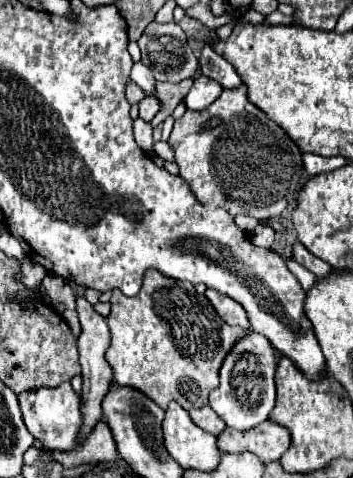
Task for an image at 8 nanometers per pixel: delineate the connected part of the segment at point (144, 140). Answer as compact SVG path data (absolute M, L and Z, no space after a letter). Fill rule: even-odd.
M142 119L134 121L134 139L138 143L138 147L146 153L152 153L154 147L154 139L152 139L152 127L150 123L144 123Z

